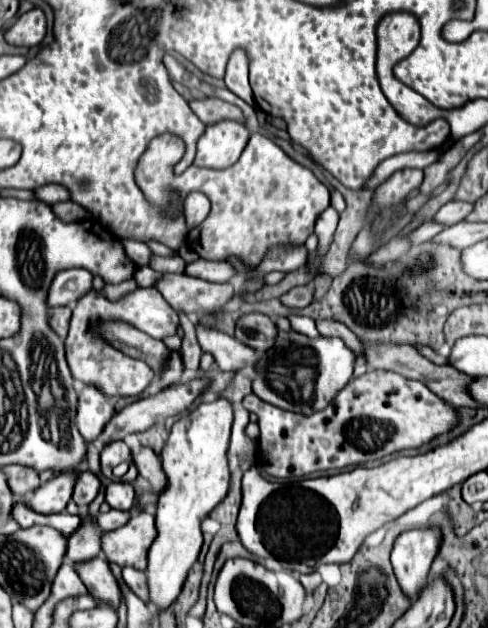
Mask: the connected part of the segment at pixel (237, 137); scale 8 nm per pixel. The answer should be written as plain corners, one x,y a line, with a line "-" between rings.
223,119
205,127
205,133
197,141
197,167
225,169
231,167
243,153
249,141
249,131
243,123

